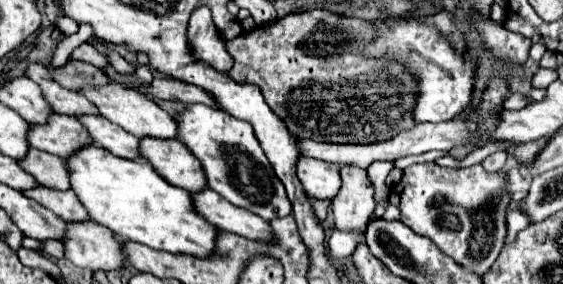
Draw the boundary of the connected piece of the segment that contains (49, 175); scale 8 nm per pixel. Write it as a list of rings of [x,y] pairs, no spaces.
[[[30,148],[30,154],[26,154],[26,158],[22,158],[22,160],[18,160],[18,164],[28,174],[32,174],[36,178],[36,182],[42,186],[56,188],[56,190],[68,190],[70,188],[66,162],[54,154]]]

